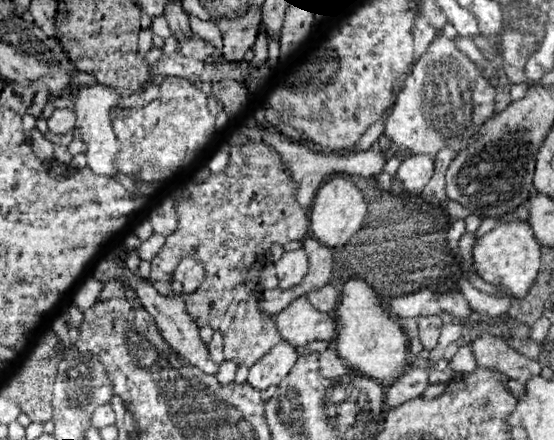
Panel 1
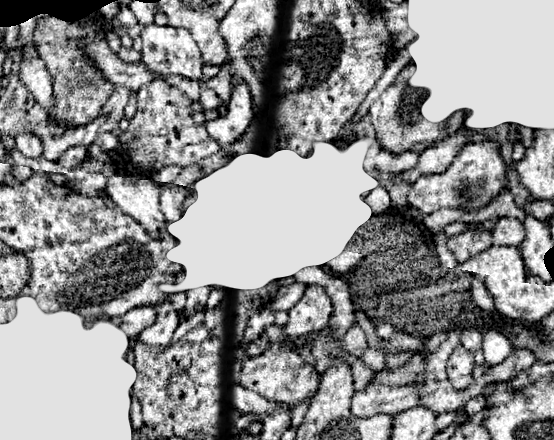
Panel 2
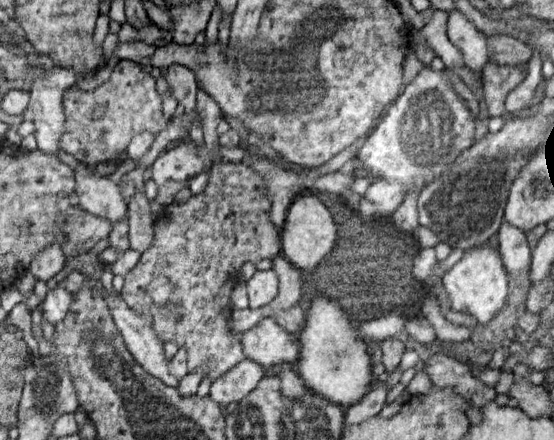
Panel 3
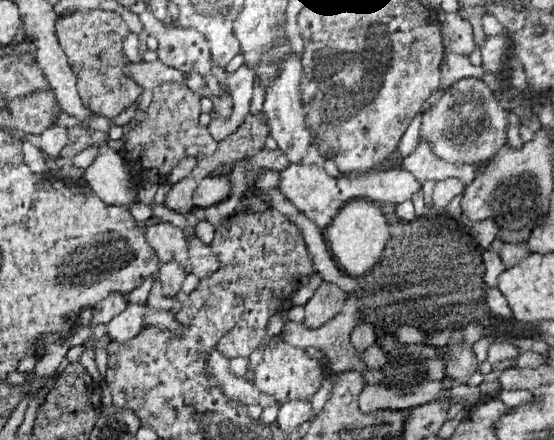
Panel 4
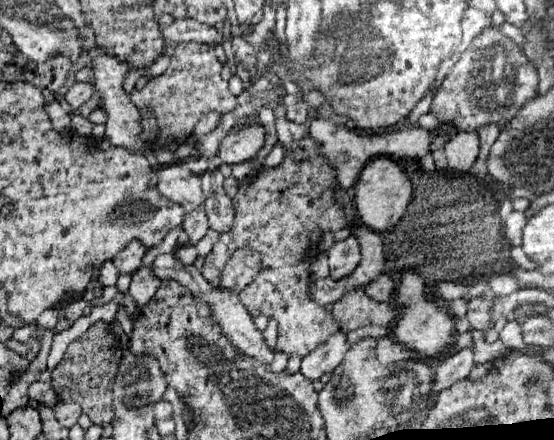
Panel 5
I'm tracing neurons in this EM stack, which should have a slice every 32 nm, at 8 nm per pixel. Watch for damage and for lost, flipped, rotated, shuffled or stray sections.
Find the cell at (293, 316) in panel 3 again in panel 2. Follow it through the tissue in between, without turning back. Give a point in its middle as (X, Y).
(356, 343)

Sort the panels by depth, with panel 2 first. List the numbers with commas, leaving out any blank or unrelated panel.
2, 4, 5, 1, 3

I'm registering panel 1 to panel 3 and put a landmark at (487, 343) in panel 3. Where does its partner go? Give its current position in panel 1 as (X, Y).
(525, 315)

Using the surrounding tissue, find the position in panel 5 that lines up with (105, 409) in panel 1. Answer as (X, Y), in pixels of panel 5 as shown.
(162, 403)

